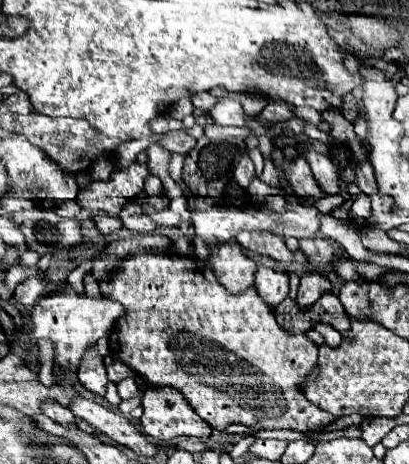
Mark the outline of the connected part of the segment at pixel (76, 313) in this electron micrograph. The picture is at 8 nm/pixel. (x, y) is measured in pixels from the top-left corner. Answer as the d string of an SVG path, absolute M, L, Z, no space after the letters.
M52 293L44 295L32 309L20 341L34 345L38 339L50 339L54 343L54 367L76 373L82 355L100 339L110 333L114 321L122 315L122 305L112 299L92 299L76 293Z

